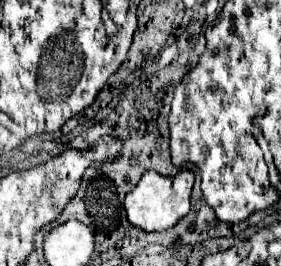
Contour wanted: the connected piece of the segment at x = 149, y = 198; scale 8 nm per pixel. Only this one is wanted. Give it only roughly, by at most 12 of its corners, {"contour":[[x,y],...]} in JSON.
{"contour":[[145,172],[125,196],[135,228],[163,232],[189,212],[193,174]]}

